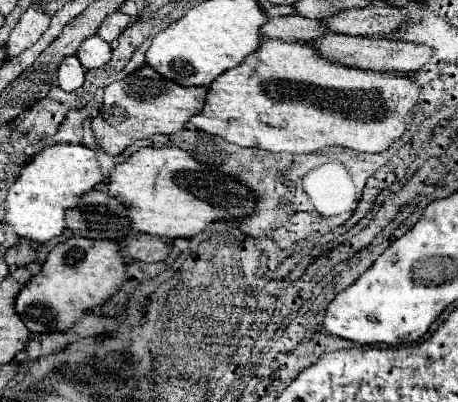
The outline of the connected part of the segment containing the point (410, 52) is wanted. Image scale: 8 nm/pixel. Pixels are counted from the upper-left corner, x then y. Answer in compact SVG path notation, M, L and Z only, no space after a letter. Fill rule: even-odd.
M330 33L330 35L324 35L322 39L318 39L318 43L314 43L312 47L316 47L322 55L326 55L330 59L336 59L342 65L364 67L364 69L372 69L372 71L410 73L410 71L422 69L432 57L432 49L428 45L394 41L394 39L388 39L388 37L348 37L348 35Z

